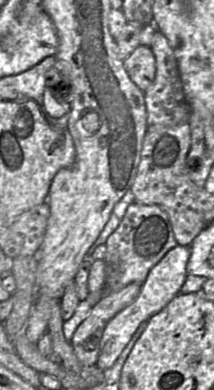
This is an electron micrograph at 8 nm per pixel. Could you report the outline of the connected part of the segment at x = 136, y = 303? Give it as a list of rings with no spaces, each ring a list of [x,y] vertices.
[[[177,245],[151,268],[137,298],[107,323],[100,340],[99,355],[96,362],[99,369],[107,370],[111,368],[140,324],[148,322],[152,316],[164,309],[181,292],[181,288],[188,276],[187,263],[189,257],[189,246]]]

